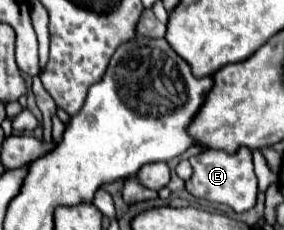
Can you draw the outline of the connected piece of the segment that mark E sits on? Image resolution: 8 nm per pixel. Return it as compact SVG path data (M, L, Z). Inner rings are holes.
M240 147L236 153L226 153L226 151L218 151L218 149L208 149L196 157L190 157L190 163L192 163L192 177L186 181L186 191L194 197L202 197L202 199L208 199L208 201L214 201L214 203L224 203L228 207L232 207L236 213L244 213L248 209L254 207L256 203L256 175L254 175L254 167L252 167L252 153L248 147Z

